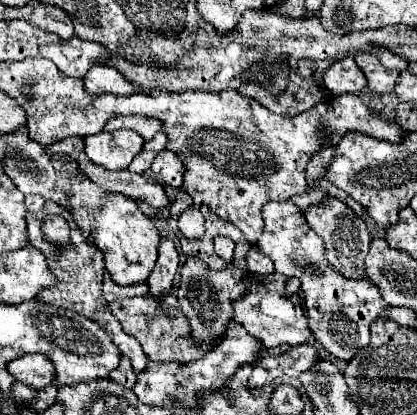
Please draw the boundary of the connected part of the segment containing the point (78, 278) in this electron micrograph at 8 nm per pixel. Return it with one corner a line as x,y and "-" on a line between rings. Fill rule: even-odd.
51,205
51,213
57,213
61,217
67,219
69,227
71,227
71,241
67,245
67,249
63,251
61,259
49,259
49,253
53,253
53,247
51,243
41,243
41,231
37,231
39,223
37,223
37,217
35,219
27,219
27,245
39,249
45,257
47,257
47,265
51,267
51,273
55,275
55,287
45,287
43,291
39,291
39,295
35,299
43,301
43,303
51,303
55,307
63,307
63,309
71,309
71,311
77,311
81,313
83,317
91,319
91,321
97,321
105,331
107,335
111,337
111,341
115,341
115,345
119,347
121,355
127,355
133,363
133,369
135,371
143,371
149,363
149,359
145,357
139,341
131,335
125,335
125,331
121,331
121,325
119,321
111,315
111,309
107,305
107,301
103,299
103,293
101,293
101,283
103,283
103,273
105,273
105,267
103,267
103,255
99,255
99,249
97,247
91,247
91,243
87,243
87,237
85,235
79,235
77,227
75,227
75,219
71,215
71,211
67,211
67,207
59,207
59,205

